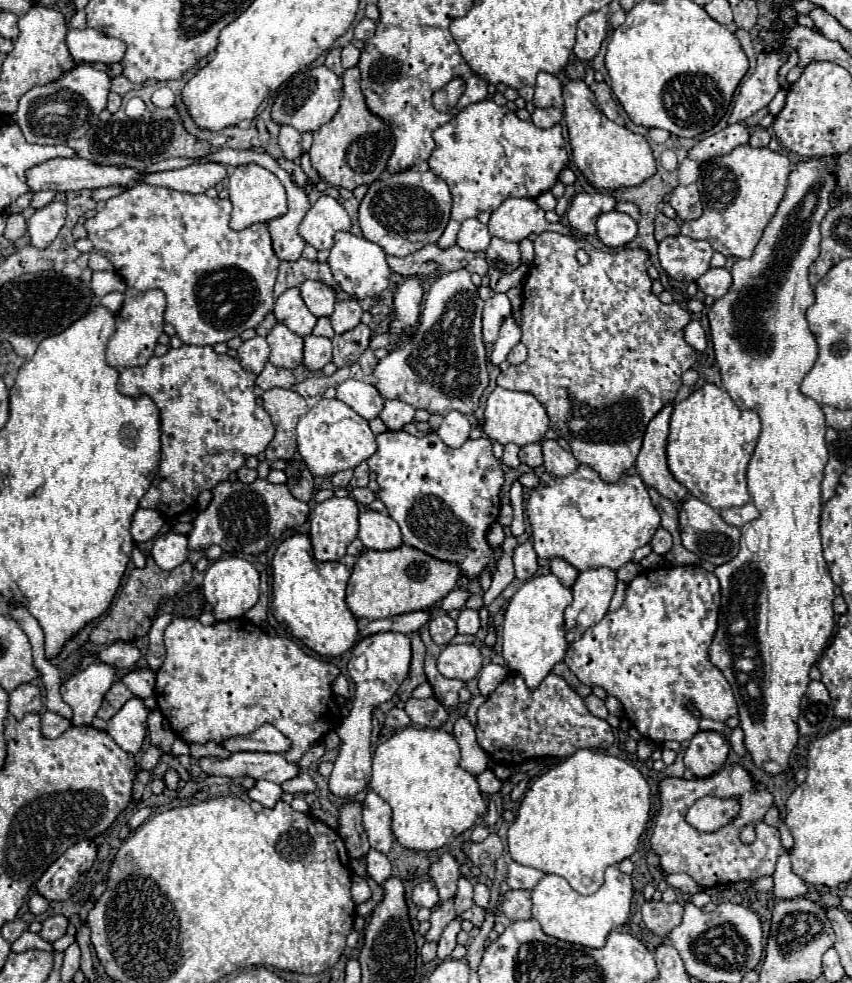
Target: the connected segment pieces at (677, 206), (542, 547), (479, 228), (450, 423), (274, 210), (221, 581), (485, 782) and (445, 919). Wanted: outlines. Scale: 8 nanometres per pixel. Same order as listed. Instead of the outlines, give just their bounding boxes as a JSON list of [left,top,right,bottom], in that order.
[[669,185,701,221],[525,465,659,571],[457,219,491,253],[437,411,471,447],[227,165,287,231],[203,557,259,621],[477,769,502,794],[425,899,457,941]]

